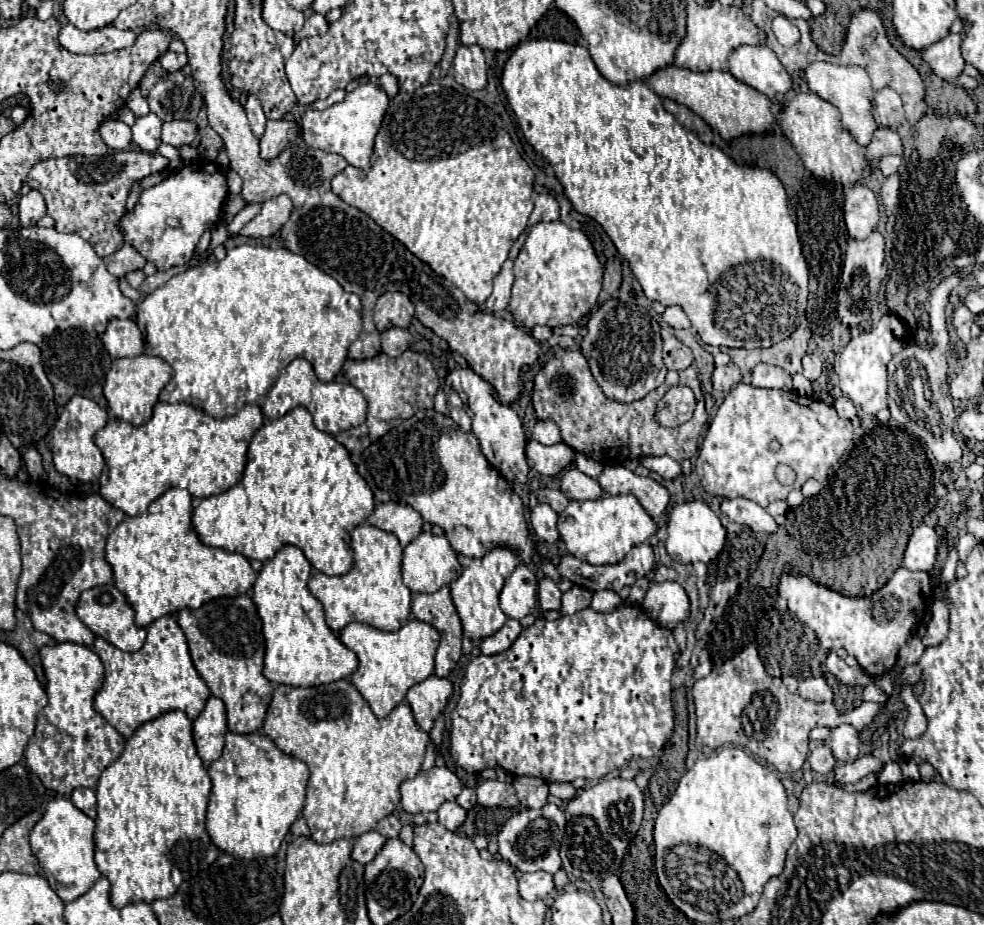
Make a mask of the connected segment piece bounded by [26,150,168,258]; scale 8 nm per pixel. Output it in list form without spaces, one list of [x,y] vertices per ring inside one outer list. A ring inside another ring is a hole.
[[[108,152],[100,158],[88,156],[64,156],[64,158],[48,158],[32,166],[28,172],[26,184],[38,190],[44,200],[48,214],[54,218],[54,228],[58,232],[74,232],[88,240],[94,252],[104,258],[114,254],[124,246],[124,238],[120,230],[116,230],[116,222],[126,212],[126,198],[130,194],[132,182],[146,178],[154,172],[160,172],[168,166],[164,156],[148,154],[148,152]]]

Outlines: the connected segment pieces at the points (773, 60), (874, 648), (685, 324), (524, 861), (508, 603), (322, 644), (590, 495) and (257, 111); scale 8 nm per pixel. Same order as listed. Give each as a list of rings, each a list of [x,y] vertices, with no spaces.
[[[740,46],[730,56],[730,74],[768,98],[792,90],[790,74],[766,46]]]
[[[790,566],[784,568],[784,574],[778,582],[778,596],[786,600],[792,614],[796,614],[810,630],[814,630],[820,646],[824,650],[846,648],[846,652],[854,656],[870,676],[882,676],[896,664],[900,646],[910,640],[912,628],[924,616],[926,598],[922,594],[932,594],[928,574],[906,568],[898,568],[880,590],[864,598],[844,596],[838,590],[814,582],[804,574],[796,574]]]
[[[670,306],[666,308],[666,312],[662,314],[662,318],[672,326],[672,328],[690,328],[690,320],[684,314],[684,310],[680,306]]]
[[[544,804],[538,810],[522,810],[518,814],[512,814],[506,820],[504,828],[498,832],[498,854],[502,856],[502,860],[510,862],[520,872],[544,870],[554,874],[562,866],[558,848],[564,836],[564,826],[566,826],[564,812],[556,804]]]
[[[520,564],[500,592],[500,608],[508,618],[522,620],[536,612],[536,576],[524,564]]]
[[[282,546],[274,558],[264,562],[264,568],[258,572],[258,578],[252,586],[252,600],[256,604],[258,616],[262,620],[262,634],[266,640],[266,654],[264,654],[264,676],[276,684],[290,684],[290,686],[320,686],[330,684],[342,678],[348,678],[358,668],[358,658],[352,650],[348,650],[328,628],[324,620],[322,604],[308,592],[308,578],[312,566],[296,546]]]
[[[574,466],[564,472],[560,492],[570,500],[598,500],[602,496],[602,488],[598,480],[582,474]]]
[[[248,94],[248,100],[246,100],[246,114],[248,114],[248,120],[250,120],[250,126],[252,126],[252,132],[260,138],[264,134],[264,126],[266,126],[266,116],[264,116],[264,110],[260,106],[260,100],[256,94]]]

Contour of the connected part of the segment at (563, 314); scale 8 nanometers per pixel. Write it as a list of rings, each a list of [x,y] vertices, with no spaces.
[[[538,222],[530,228],[528,238],[514,260],[514,286],[512,286],[512,298],[510,298],[510,312],[512,316],[526,328],[534,328],[536,324],[544,326],[564,326],[574,324],[582,316],[588,316],[598,300],[602,288],[602,265],[590,240],[584,232],[568,228],[564,222]]]

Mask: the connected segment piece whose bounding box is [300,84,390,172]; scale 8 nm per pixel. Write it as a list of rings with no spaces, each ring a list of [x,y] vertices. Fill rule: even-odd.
[[[372,84],[358,86],[356,90],[348,92],[340,104],[334,104],[326,110],[308,108],[302,116],[302,122],[300,122],[302,138],[310,148],[340,154],[346,158],[346,162],[350,166],[356,166],[356,168],[368,172],[370,170],[370,156],[374,150],[374,136],[382,124],[388,102],[390,102],[388,96],[378,86],[372,86]]]

